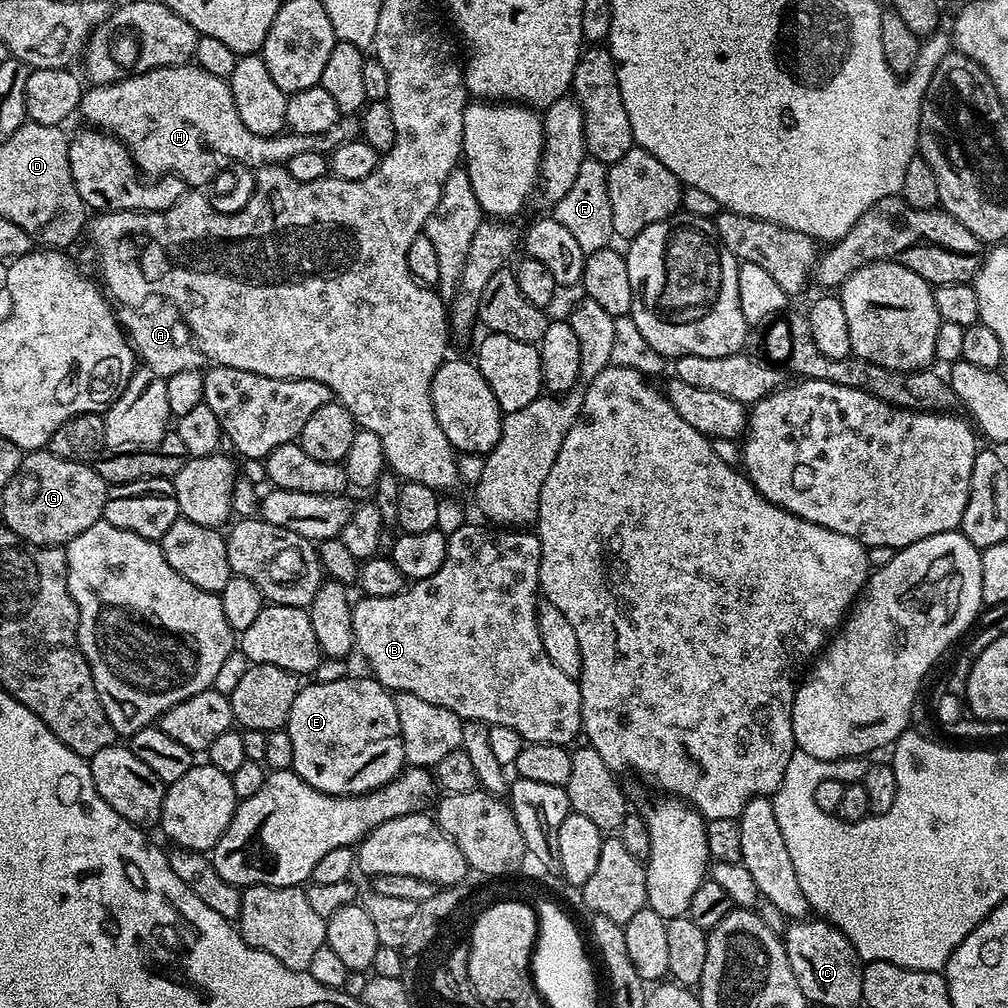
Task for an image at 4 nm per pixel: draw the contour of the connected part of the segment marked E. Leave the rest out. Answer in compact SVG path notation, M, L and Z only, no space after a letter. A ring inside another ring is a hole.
M371 675L357 680L345 678L334 682L306 683L299 689L290 708L286 731L293 747L291 771L297 772L314 790L328 796L363 796L389 784L405 767L404 743L398 726L398 710L393 693Z

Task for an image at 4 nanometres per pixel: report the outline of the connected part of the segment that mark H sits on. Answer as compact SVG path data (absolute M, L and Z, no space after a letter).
M191 63L176 67L156 67L116 83L91 85L88 88L79 97L78 112L81 112L89 127L115 136L128 149L137 169L146 176L148 174L149 179L157 180L173 175L192 188L207 187L222 169L232 164L261 168L288 164L288 161L312 151L330 154L336 147L355 139L359 133L357 119L342 116L323 133L308 135L286 132L274 137L253 134L242 124L227 79L212 75Z

